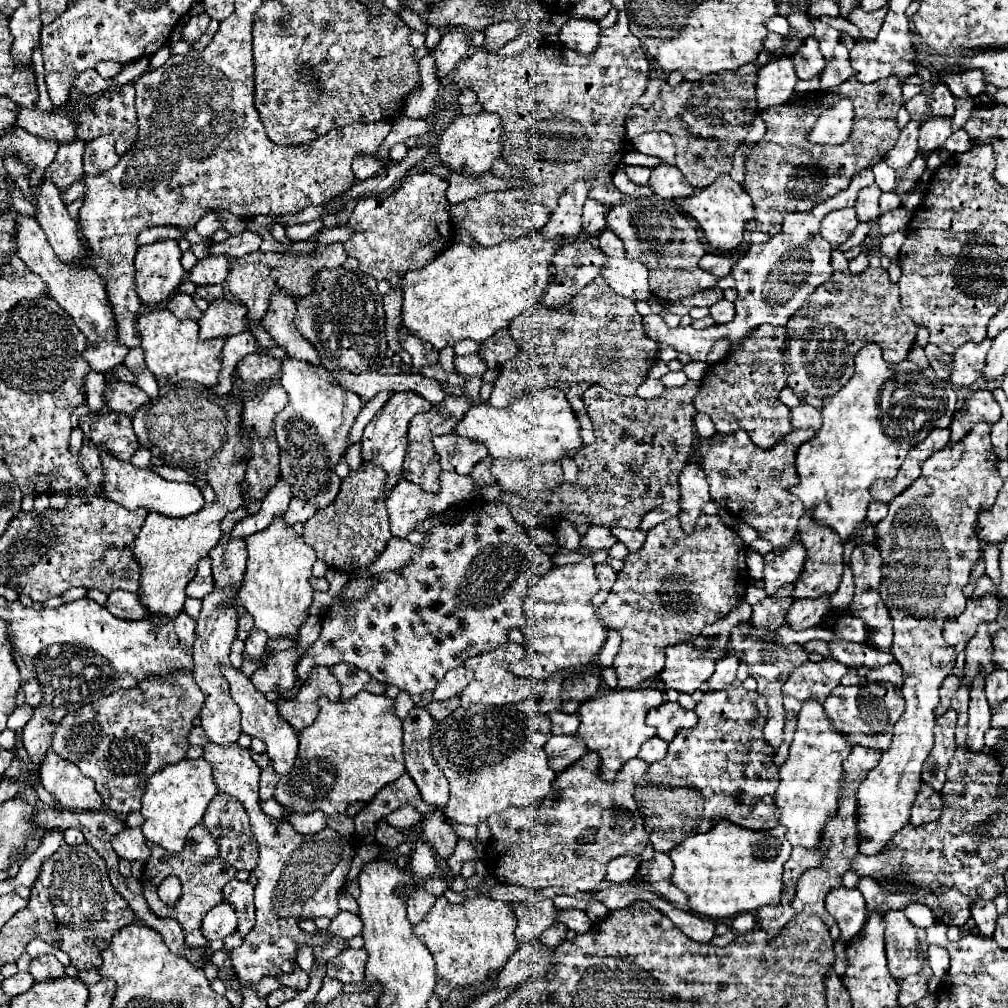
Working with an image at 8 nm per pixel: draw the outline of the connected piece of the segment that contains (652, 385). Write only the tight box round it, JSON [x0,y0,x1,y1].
[636,378,664,400]

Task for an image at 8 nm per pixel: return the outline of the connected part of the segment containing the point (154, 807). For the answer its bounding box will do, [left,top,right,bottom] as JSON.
[140,758,218,852]

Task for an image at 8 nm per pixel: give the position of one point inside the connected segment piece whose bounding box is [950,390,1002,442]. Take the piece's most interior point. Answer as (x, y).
(980, 407)

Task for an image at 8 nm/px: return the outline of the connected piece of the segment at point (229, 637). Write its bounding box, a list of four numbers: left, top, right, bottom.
[194,588,242,744]

